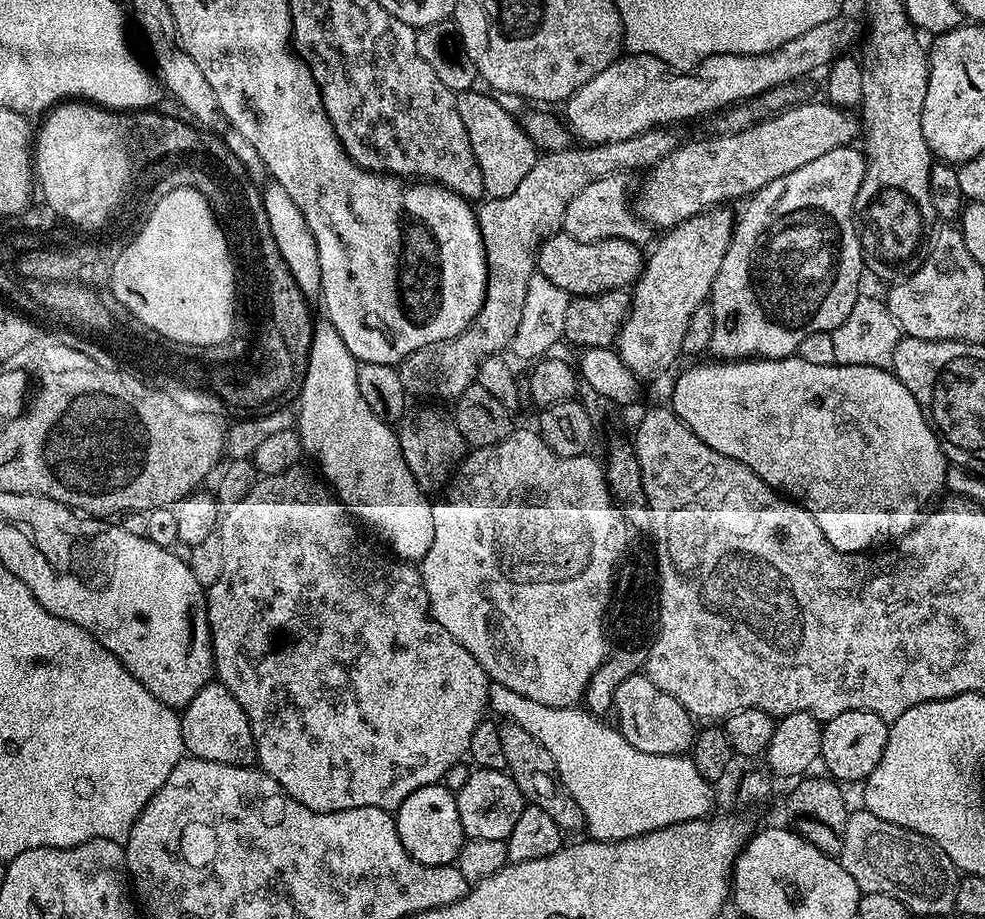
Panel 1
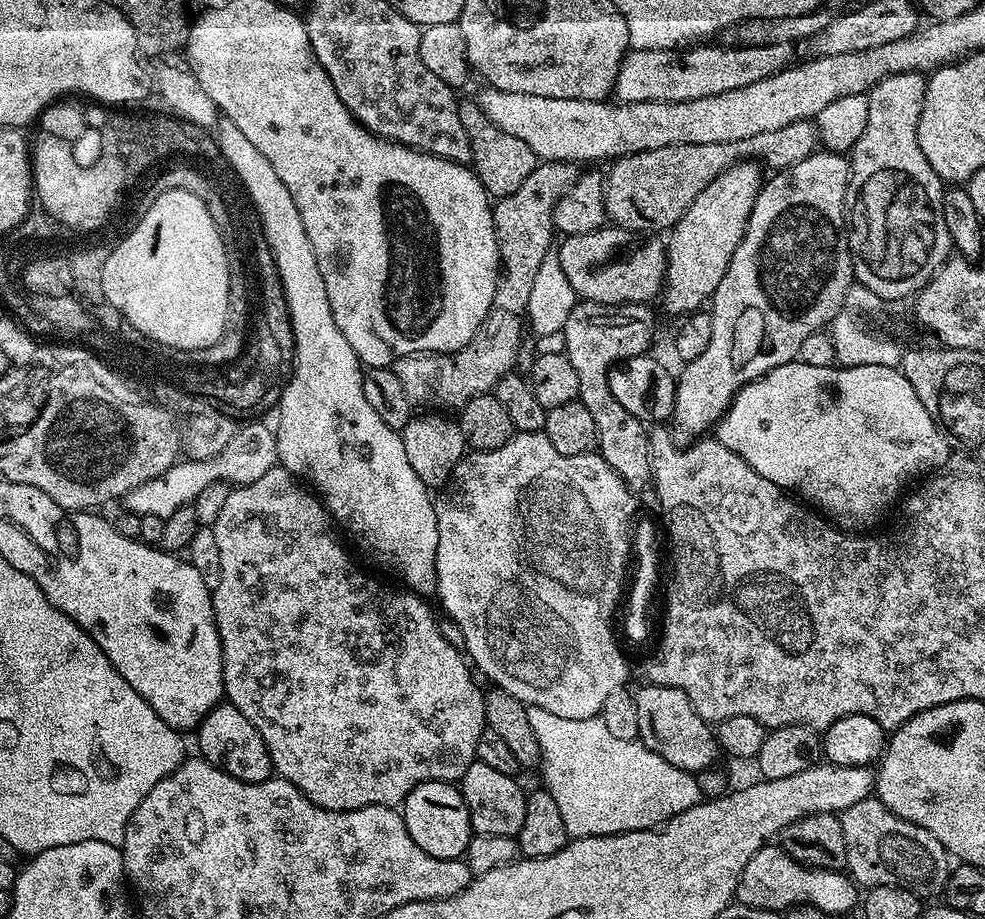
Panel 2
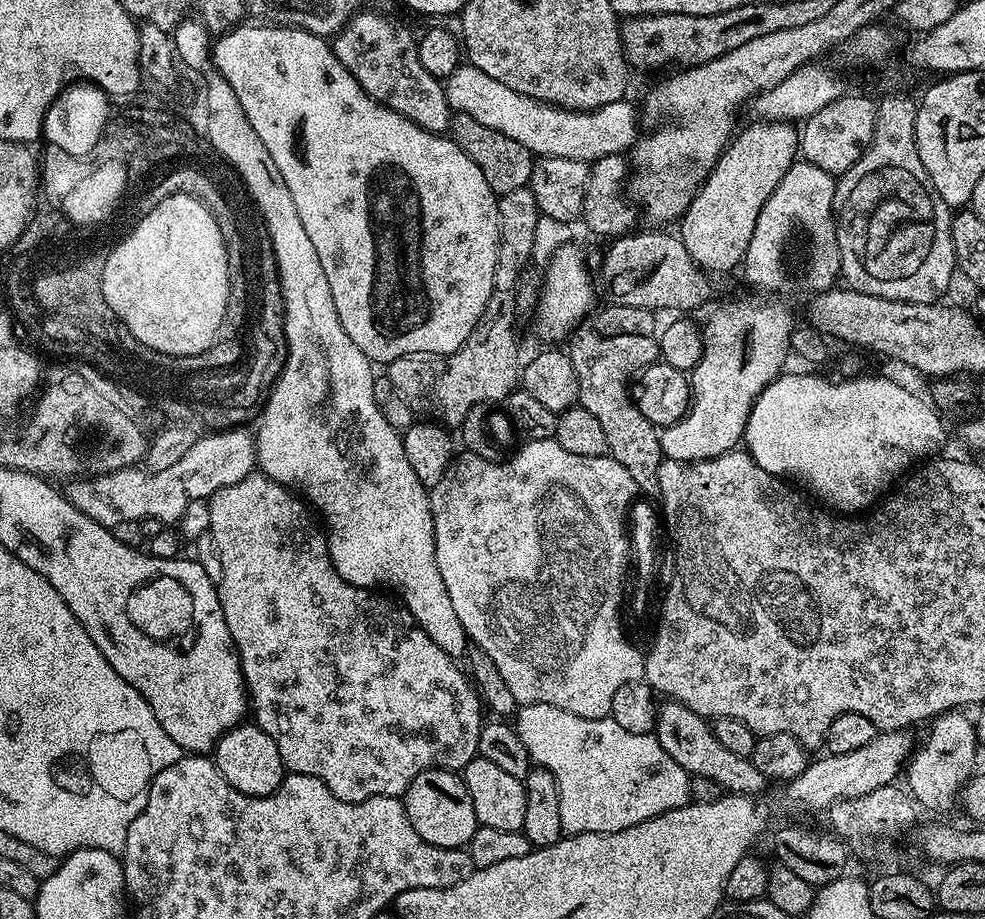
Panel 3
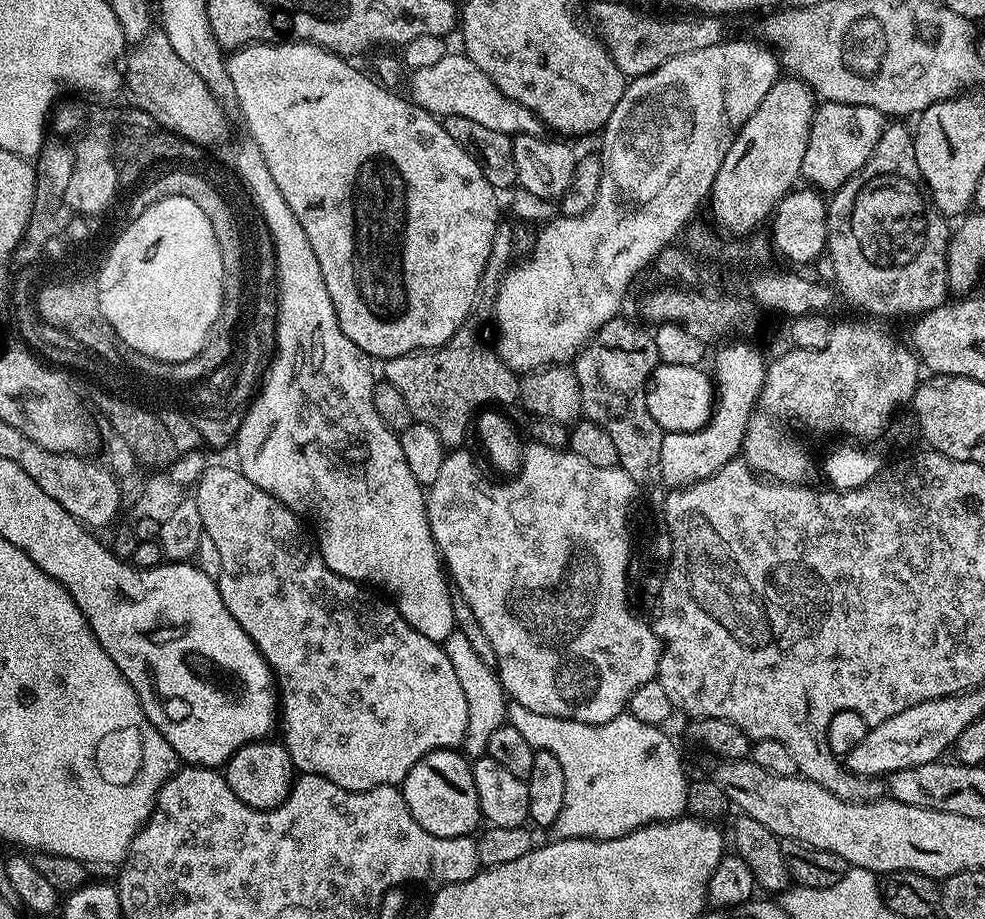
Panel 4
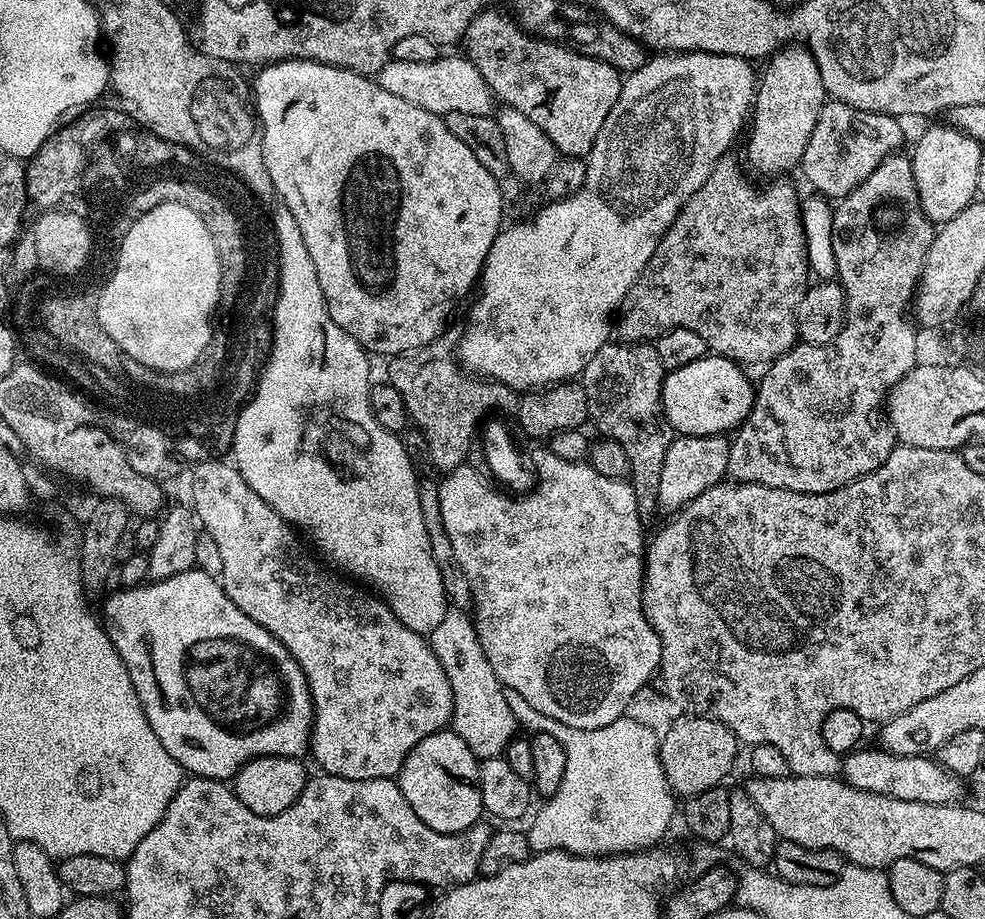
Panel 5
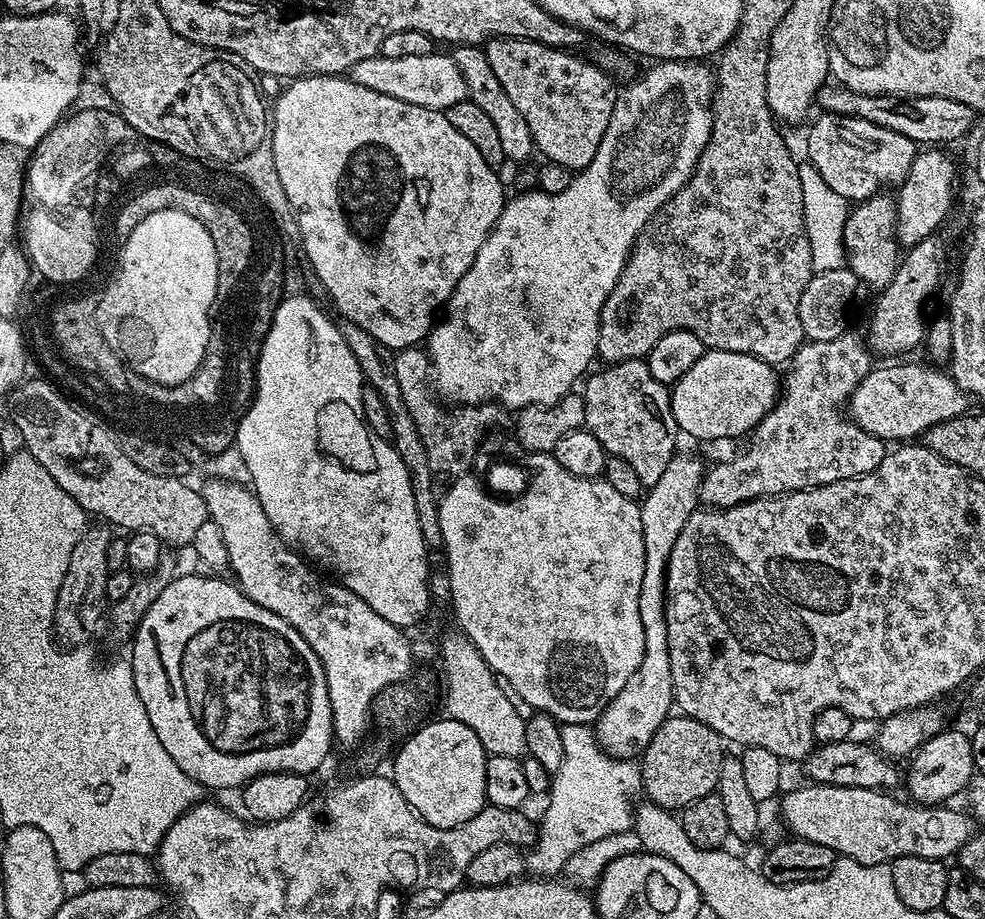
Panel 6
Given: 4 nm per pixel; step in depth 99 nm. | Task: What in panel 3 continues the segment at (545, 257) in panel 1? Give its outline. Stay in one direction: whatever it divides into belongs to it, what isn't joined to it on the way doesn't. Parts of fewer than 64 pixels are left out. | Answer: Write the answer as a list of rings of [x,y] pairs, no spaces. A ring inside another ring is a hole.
[[[640,231],[615,237],[600,260],[598,284],[608,295],[607,303],[653,310],[702,307],[708,300],[710,276],[693,264],[679,235]]]

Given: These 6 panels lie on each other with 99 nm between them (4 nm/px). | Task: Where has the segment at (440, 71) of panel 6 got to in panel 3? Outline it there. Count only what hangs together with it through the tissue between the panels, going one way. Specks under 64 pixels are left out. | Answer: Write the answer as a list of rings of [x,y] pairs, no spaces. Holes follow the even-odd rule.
[[[467,62],[447,76],[444,93],[453,113],[470,114],[482,126],[490,126],[490,130],[498,130],[498,134],[506,134],[506,138],[514,138],[514,142],[526,146],[536,158],[553,156],[591,162],[603,156],[627,153],[638,139],[636,108],[627,99],[610,102],[592,112],[572,112],[518,94]]]

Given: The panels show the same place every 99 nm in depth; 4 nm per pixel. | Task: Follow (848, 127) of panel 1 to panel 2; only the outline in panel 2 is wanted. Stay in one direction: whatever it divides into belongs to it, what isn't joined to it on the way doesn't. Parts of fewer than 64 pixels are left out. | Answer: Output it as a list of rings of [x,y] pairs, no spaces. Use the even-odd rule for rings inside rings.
[[[813,121],[790,122],[790,126],[782,126],[782,130],[774,130],[770,134],[754,134],[754,138],[746,138],[733,144],[706,142],[705,144],[675,144],[662,146],[658,150],[632,152],[629,156],[621,156],[611,161],[612,169],[604,176],[604,211],[607,219],[617,228],[629,228],[631,232],[645,234],[664,234],[672,229],[686,214],[690,202],[714,182],[720,174],[737,162],[756,161],[768,170],[783,170],[802,162],[818,148],[818,133]]]

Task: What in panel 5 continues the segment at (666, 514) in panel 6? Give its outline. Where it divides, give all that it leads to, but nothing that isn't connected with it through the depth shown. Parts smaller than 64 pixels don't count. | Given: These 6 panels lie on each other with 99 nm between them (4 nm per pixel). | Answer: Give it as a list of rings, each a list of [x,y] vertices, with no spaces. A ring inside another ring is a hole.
[[[727,435],[681,436],[673,439],[670,450],[666,450],[666,462],[662,462],[662,478],[658,482],[658,505],[668,514],[685,508],[691,500],[698,498],[707,488],[715,488],[728,473]]]

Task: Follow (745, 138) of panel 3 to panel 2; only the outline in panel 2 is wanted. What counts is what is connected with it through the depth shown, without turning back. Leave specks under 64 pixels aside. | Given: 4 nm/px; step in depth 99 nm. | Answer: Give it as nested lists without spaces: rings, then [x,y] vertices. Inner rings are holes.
[[[756,162],[733,164],[718,178],[714,178],[714,182],[710,182],[710,186],[706,186],[706,190],[702,190],[702,194],[694,198],[694,202],[690,202],[686,214],[682,214],[682,218],[670,230],[666,240],[668,271],[662,289],[662,301],[664,300],[665,310],[673,312],[676,318],[703,309],[711,301],[714,290],[718,290],[718,282],[722,282],[726,274],[726,266],[730,266],[730,258],[734,258],[734,250],[738,242],[742,242],[748,219],[754,210],[754,202],[762,187],[760,172],[762,173],[761,165]]]

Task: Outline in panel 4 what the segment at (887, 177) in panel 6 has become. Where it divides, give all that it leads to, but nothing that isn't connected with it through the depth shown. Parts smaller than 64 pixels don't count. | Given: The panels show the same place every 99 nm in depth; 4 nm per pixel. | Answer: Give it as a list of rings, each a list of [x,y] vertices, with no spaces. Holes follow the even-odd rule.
[[[842,102],[821,103],[812,116],[806,155],[802,158],[801,177],[813,189],[823,190],[828,194],[835,192],[850,177],[860,175],[862,166],[866,166],[868,159],[876,153],[878,138],[882,138],[885,127],[884,113],[870,106]]]

